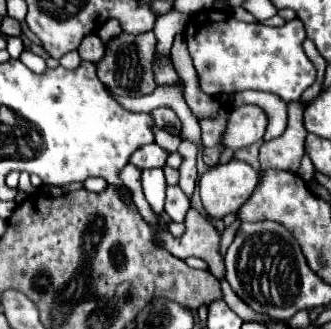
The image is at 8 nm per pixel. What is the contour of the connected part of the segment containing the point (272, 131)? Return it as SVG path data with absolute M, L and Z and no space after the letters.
M247 90L231 96L229 108L239 108L243 104L255 104L259 106L265 116L267 116L267 130L265 130L265 140L273 140L283 134L287 126L287 106L277 100L277 96L271 96L269 92L257 92L257 90Z

